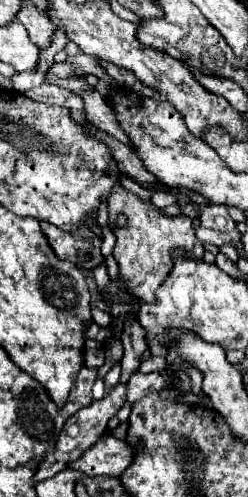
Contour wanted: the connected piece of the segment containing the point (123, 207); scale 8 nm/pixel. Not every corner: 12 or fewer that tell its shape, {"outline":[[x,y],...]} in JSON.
{"outline":[[112,187],[108,223],[126,217],[112,255],[146,303],[172,269],[172,249],[204,255],[186,215],[164,215]]}

